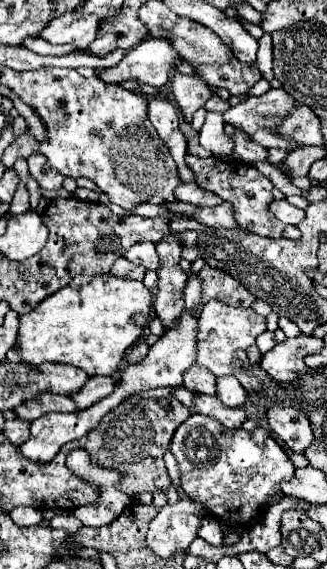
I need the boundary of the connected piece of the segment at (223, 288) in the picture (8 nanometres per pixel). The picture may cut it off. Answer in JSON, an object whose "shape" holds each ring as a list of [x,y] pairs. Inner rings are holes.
{"shape":[[[204,266],[198,276],[202,278],[202,304],[206,304],[210,298],[216,298],[230,306],[248,308],[256,300],[238,280],[230,278],[230,274],[218,268]]]}

